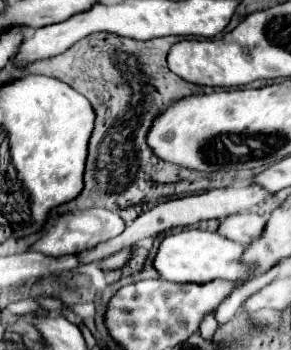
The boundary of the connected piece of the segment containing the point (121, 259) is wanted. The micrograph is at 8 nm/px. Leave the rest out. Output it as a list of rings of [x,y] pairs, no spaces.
[[[119,251],[119,253],[111,255],[111,257],[107,257],[105,261],[101,261],[99,267],[101,269],[119,269],[119,267],[123,267],[129,261],[129,257],[131,257],[129,251]]]

